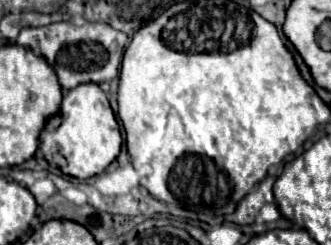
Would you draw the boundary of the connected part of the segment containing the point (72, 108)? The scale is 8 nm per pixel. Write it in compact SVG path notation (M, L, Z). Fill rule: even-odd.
M80 84L70 90L60 106L60 112L52 116L40 134L40 150L52 168L60 168L62 174L84 180L104 172L104 168L118 156L123 144L120 126L108 104L106 94L98 84Z

